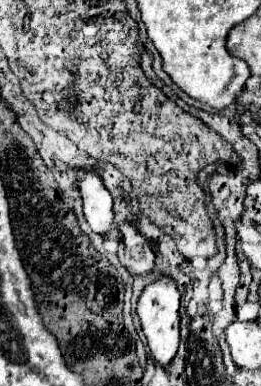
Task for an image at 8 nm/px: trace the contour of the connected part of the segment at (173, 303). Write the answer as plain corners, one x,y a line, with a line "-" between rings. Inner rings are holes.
163,275
163,277
157,277
155,281
151,281
139,297
137,315
141,319
143,333
147,337
151,355
153,355
155,363
159,363
159,365
167,365
173,359
173,355
177,353
177,347
179,347
179,305
181,305
181,293
177,289
175,279
169,275

